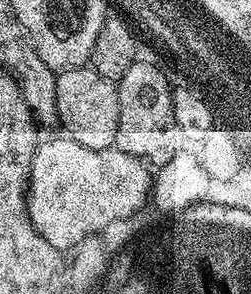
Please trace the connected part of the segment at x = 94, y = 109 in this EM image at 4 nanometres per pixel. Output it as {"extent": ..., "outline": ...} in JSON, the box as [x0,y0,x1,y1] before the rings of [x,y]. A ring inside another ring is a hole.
{"extent":[55,66,119,150],"outline":[[[91,66],[72,68],[56,73],[55,102],[57,103],[58,121],[64,135],[70,136],[79,146],[87,146],[87,150],[107,150],[115,145],[115,134],[119,134],[119,94],[114,81],[103,78]]]}

